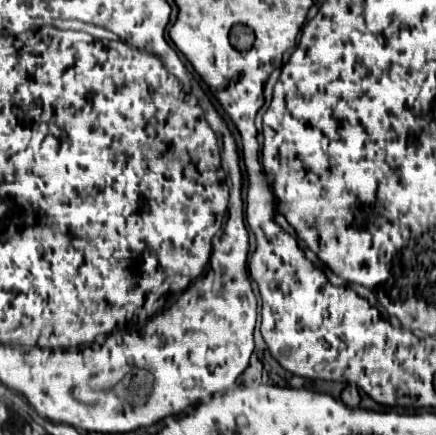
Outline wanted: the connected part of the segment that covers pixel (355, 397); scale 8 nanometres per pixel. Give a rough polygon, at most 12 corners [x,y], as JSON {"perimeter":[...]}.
{"perimeter":[[348,385],[342,391],[342,403],[356,409],[360,403],[358,387]]}

